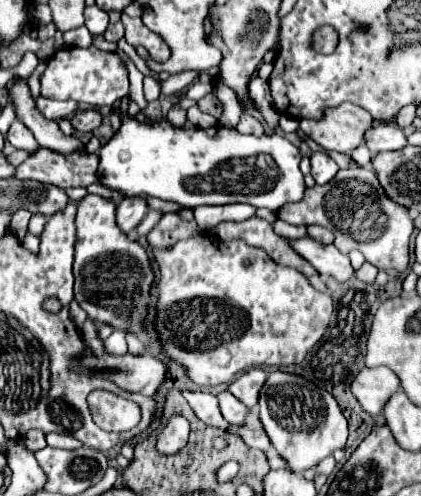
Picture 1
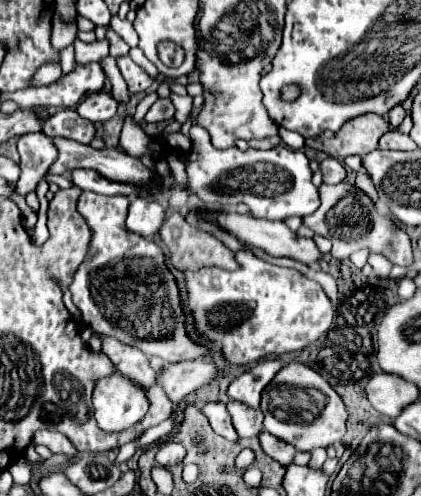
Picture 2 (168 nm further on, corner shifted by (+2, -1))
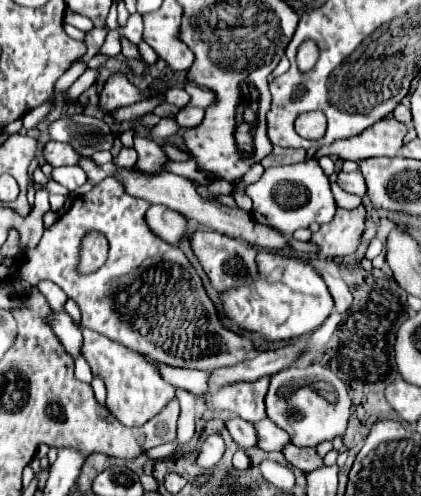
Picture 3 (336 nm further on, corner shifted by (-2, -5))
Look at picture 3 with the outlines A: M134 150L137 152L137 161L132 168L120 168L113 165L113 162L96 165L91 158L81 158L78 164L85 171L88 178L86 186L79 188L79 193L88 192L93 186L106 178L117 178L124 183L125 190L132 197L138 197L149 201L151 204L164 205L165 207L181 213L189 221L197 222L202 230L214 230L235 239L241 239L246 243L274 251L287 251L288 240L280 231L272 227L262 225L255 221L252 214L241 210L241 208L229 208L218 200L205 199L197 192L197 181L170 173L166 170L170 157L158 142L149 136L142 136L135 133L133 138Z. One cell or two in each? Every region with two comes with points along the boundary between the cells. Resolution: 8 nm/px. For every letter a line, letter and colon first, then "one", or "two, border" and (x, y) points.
A: two, border (131, 168), (150, 174), (166, 171)

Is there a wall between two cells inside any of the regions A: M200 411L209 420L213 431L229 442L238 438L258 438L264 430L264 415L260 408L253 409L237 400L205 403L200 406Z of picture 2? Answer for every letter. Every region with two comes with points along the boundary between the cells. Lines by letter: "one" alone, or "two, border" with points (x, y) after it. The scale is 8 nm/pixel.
A: two, border (226, 403), (226, 411), (238, 437)

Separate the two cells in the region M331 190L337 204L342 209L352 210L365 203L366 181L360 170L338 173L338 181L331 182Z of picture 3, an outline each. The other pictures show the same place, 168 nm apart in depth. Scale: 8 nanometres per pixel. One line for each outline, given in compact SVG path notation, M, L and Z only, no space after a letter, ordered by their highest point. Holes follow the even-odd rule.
M360 170L351 173L340 172L336 182L347 193L353 193L353 195L358 195L358 197L365 199L367 193L366 181Z
M331 182L331 190L337 204L337 207L341 207L342 209L352 210L365 203L365 199L362 197L358 197L358 195L353 195L353 193L349 194L344 189L339 187L337 182Z

